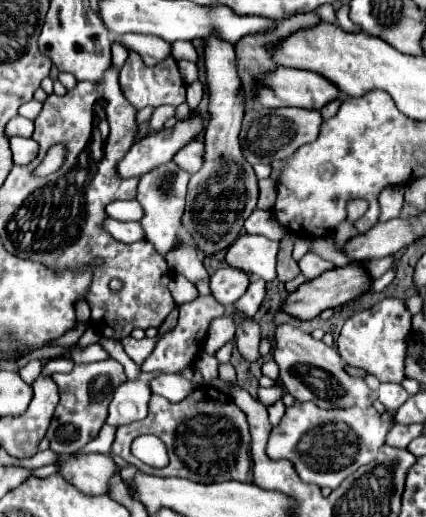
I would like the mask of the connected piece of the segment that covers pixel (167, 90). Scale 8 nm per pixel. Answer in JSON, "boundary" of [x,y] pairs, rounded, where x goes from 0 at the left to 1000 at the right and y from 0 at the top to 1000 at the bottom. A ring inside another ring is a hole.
{"boundary":[[[305,99],[291,130],[282,133],[282,168],[286,168],[291,188],[319,211],[333,211],[343,203],[357,203],[357,207],[408,203],[408,207],[418,207],[427,195],[437,195],[437,161],[423,153],[418,133],[408,126],[399,130],[399,122],[413,122],[413,114],[408,110],[394,110],[390,118],[371,122],[366,130],[343,130],[338,118],[329,114],[329,106],[315,103],[315,99]]]}

